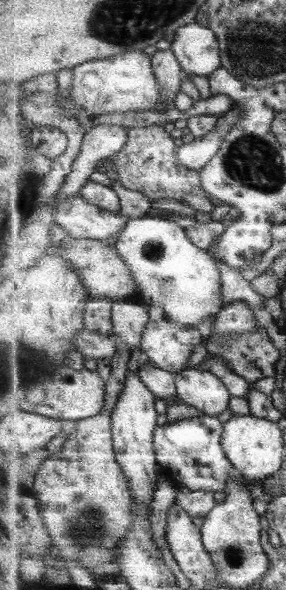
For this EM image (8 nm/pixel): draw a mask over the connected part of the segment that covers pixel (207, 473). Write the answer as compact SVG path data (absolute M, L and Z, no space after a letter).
M209 415L166 422L159 425L154 434L156 460L165 474L170 474L181 487L191 491L222 492L227 489L227 482L233 479L236 469L224 452L222 437L224 423L219 418Z

